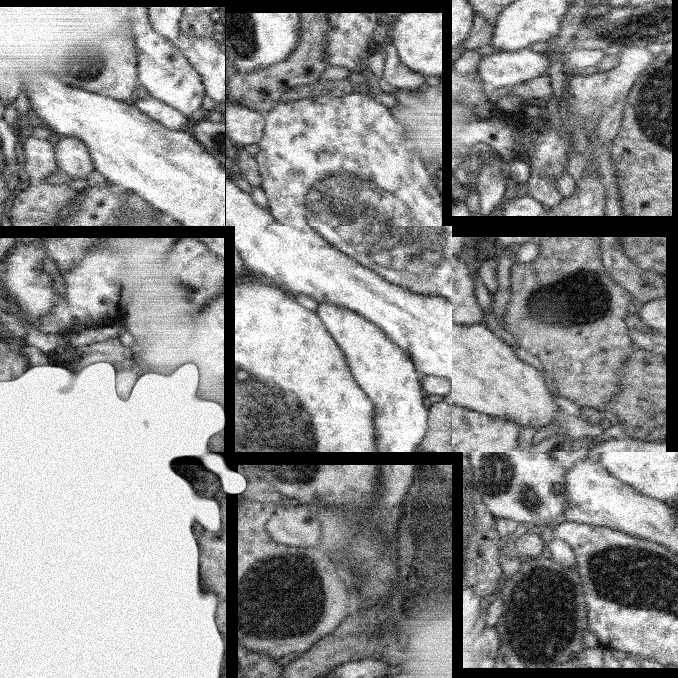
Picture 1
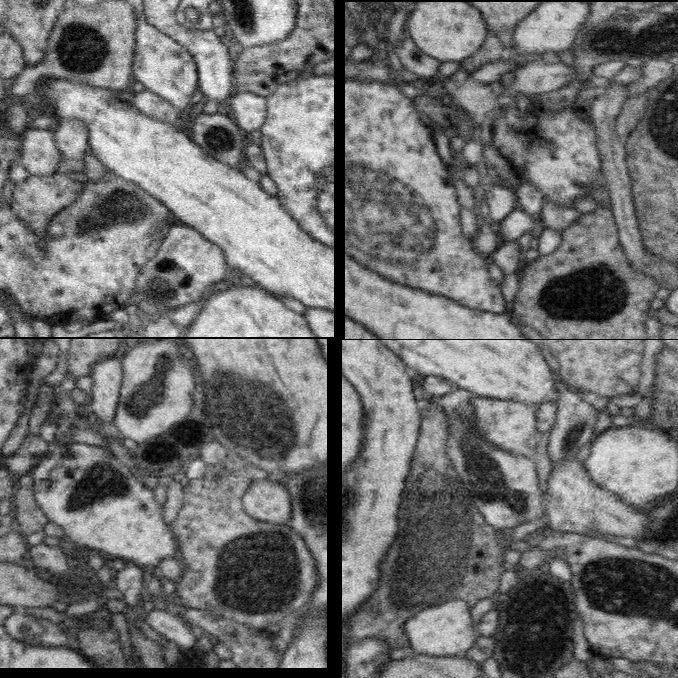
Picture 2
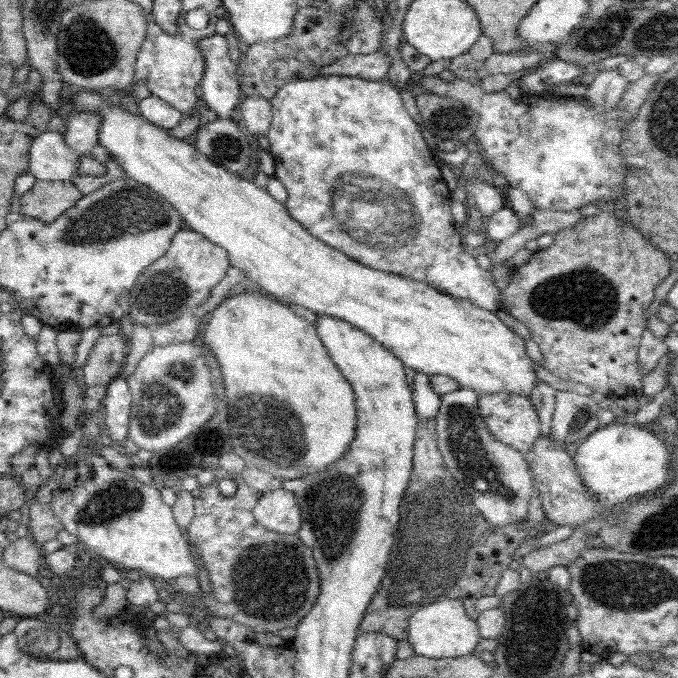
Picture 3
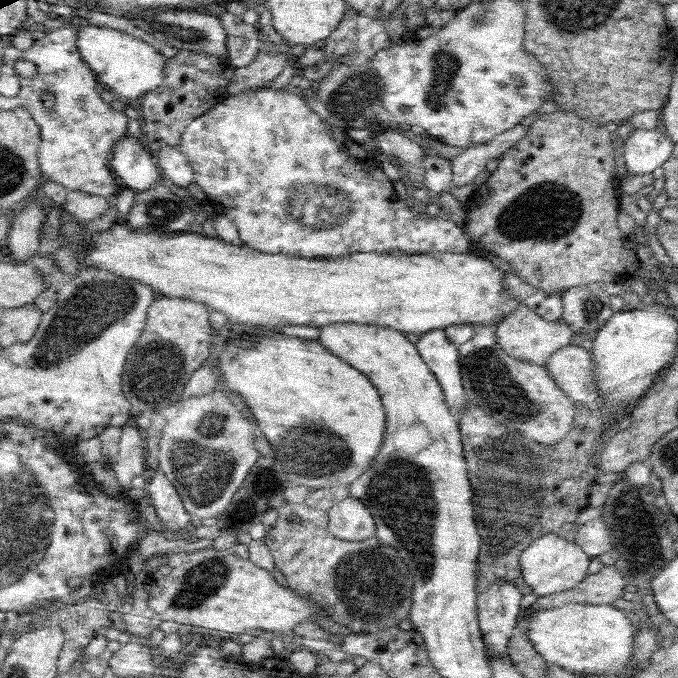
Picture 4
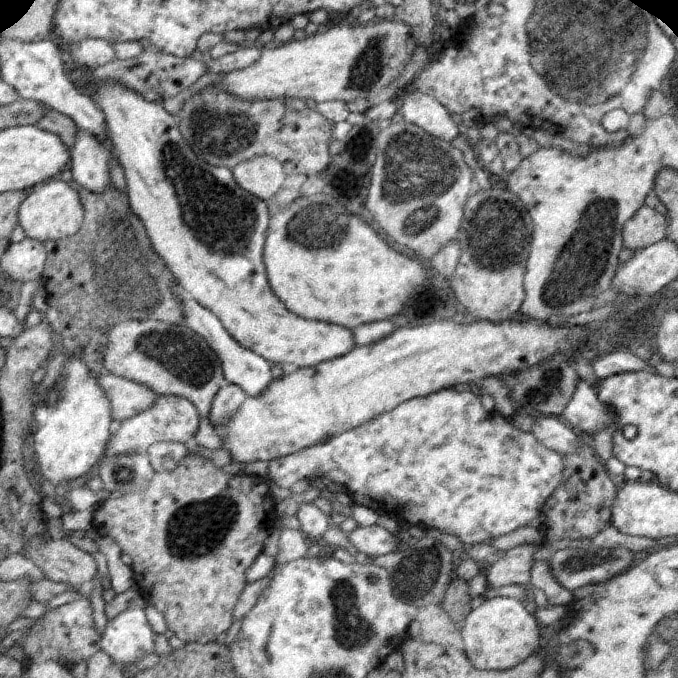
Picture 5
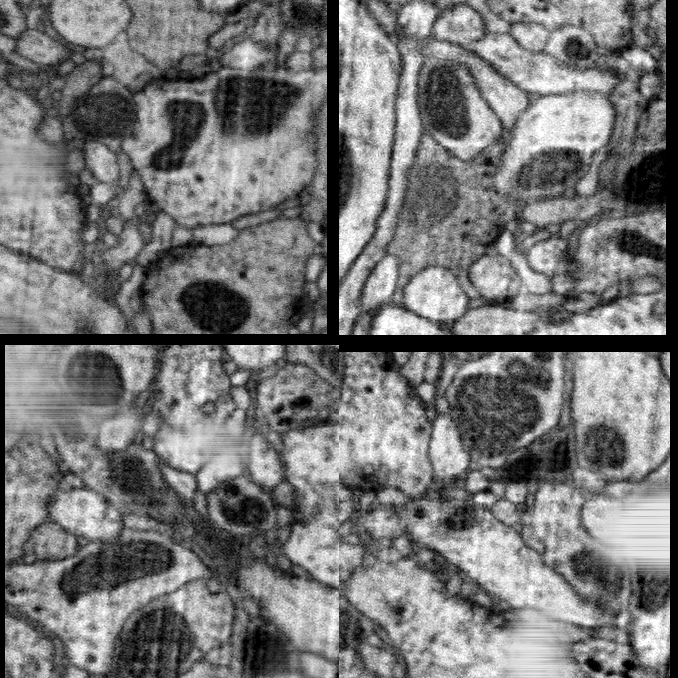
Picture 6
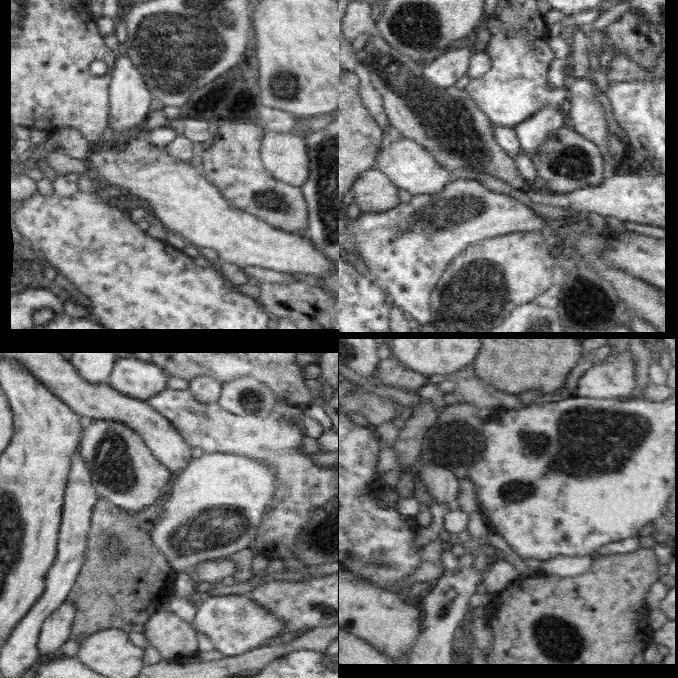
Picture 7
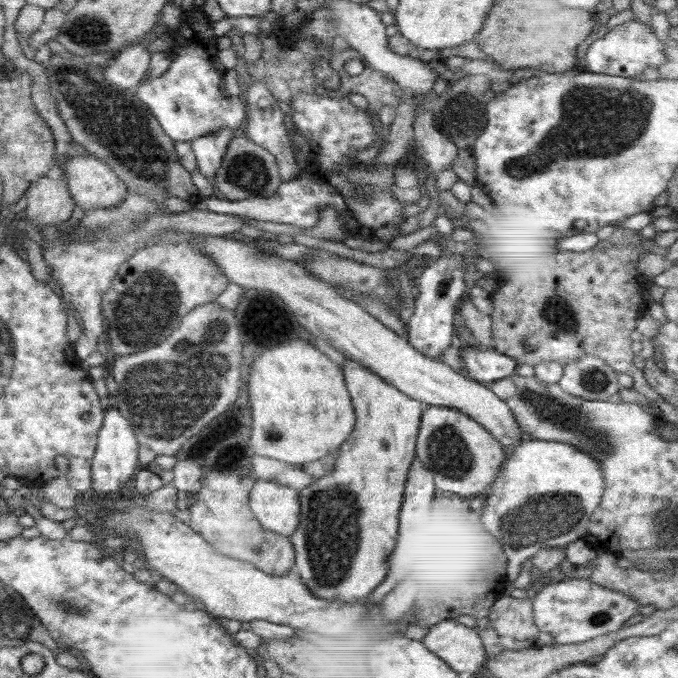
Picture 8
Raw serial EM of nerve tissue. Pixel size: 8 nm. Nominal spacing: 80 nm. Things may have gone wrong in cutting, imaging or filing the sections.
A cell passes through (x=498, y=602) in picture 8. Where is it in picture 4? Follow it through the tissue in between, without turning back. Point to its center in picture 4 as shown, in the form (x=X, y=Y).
(x=594, y=538)

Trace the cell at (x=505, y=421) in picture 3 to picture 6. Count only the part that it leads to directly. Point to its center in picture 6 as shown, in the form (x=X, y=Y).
(x=533, y=72)

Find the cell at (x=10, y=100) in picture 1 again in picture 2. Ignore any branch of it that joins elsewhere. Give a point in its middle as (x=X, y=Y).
(x=6, y=56)

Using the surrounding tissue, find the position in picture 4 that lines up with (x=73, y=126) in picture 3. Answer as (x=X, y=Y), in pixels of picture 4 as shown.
(x=10, y=249)

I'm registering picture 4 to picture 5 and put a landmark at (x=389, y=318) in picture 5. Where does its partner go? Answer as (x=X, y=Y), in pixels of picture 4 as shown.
(x=285, y=340)

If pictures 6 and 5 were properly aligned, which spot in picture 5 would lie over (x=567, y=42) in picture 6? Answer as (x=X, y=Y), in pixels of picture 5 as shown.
(x=138, y=480)

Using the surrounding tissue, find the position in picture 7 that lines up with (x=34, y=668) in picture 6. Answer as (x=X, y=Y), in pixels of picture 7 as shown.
(x=355, y=316)

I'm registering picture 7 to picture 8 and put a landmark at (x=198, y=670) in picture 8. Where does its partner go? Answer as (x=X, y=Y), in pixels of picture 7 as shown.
(x=209, y=321)

